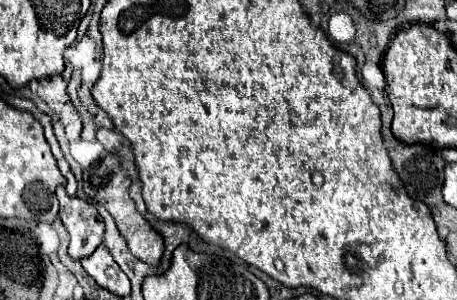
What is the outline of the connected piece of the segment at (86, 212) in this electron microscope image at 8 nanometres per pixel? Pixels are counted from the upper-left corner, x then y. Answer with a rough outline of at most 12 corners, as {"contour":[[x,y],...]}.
{"contour":[[56,188],[58,216],[80,260],[102,244],[104,220],[94,204]]}

